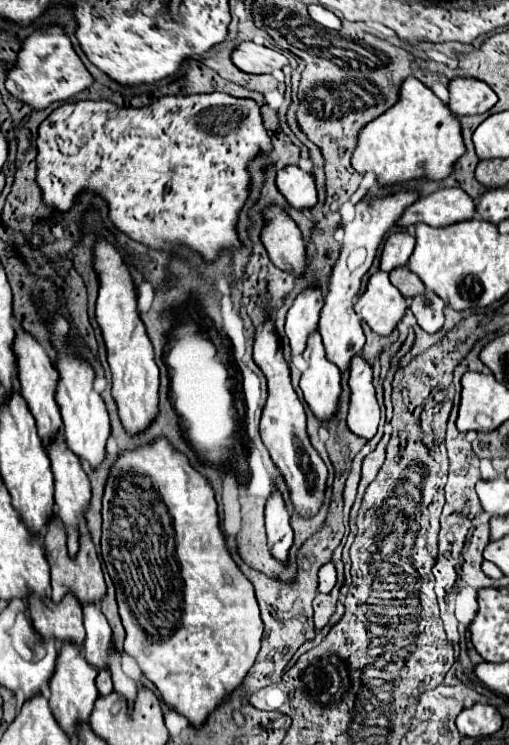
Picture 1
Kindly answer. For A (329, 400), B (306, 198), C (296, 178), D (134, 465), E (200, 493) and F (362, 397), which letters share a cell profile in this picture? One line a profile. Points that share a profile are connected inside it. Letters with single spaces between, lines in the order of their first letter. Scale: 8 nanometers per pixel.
A
B C
D E
F

